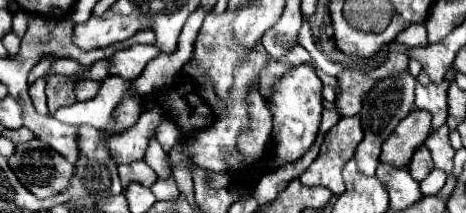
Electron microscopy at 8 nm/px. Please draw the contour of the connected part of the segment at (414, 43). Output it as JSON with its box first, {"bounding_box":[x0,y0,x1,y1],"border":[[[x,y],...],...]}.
{"bounding_box":[395,24,429,49],"border":[[[425,24],[410,25],[397,36],[395,42],[401,45],[407,45],[410,49],[414,47],[426,47],[429,42]]]}

